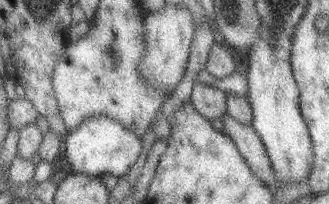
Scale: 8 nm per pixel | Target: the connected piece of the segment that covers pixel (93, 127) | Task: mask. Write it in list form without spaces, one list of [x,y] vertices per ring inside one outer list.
[[[104,115],[85,118],[64,137],[64,156],[72,172],[91,177],[100,178],[102,174],[122,177],[138,158],[140,149],[141,139],[137,135]]]

